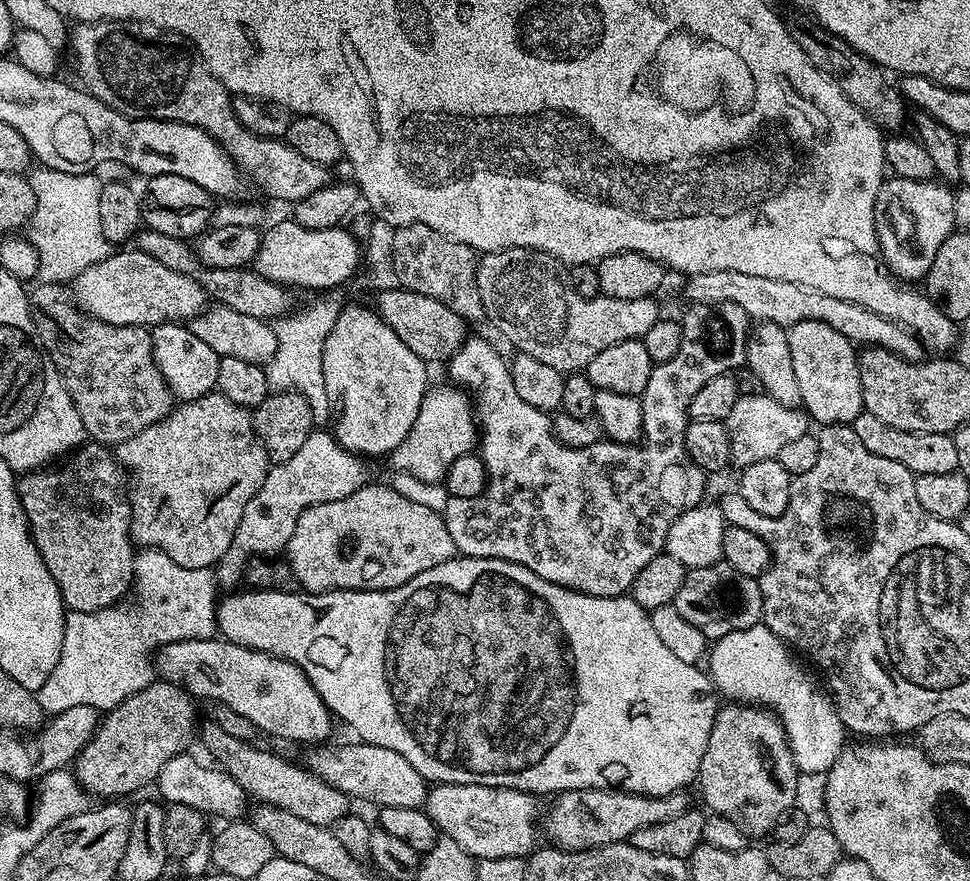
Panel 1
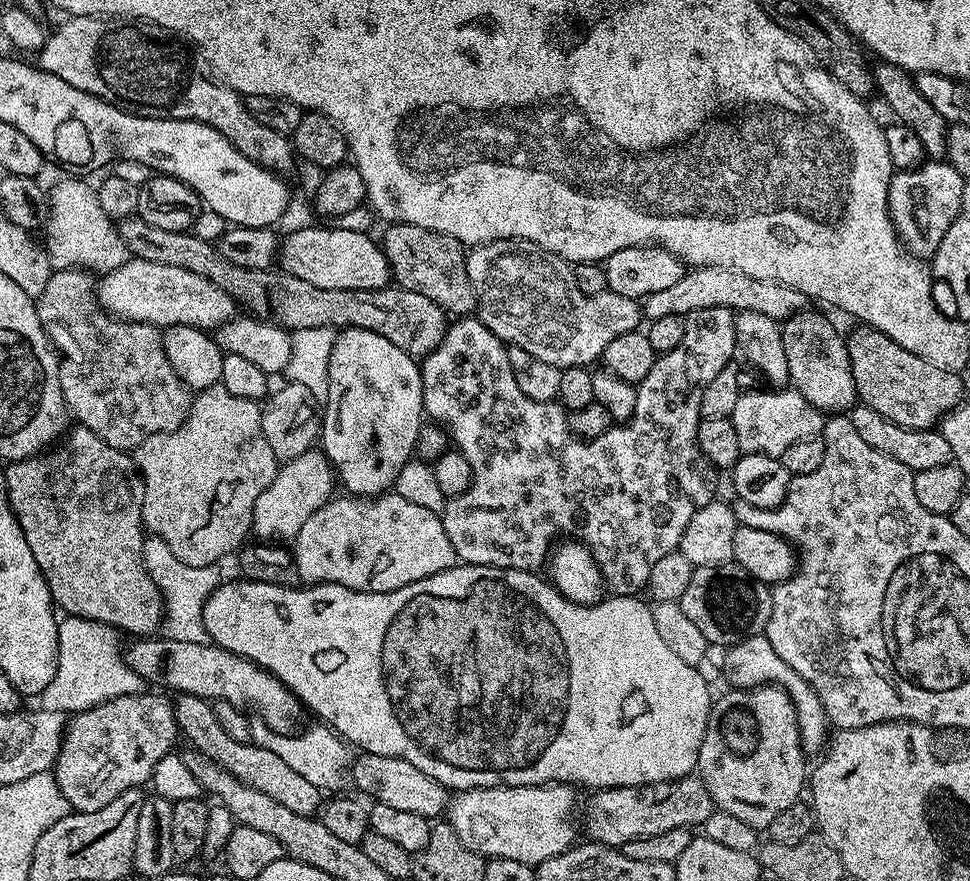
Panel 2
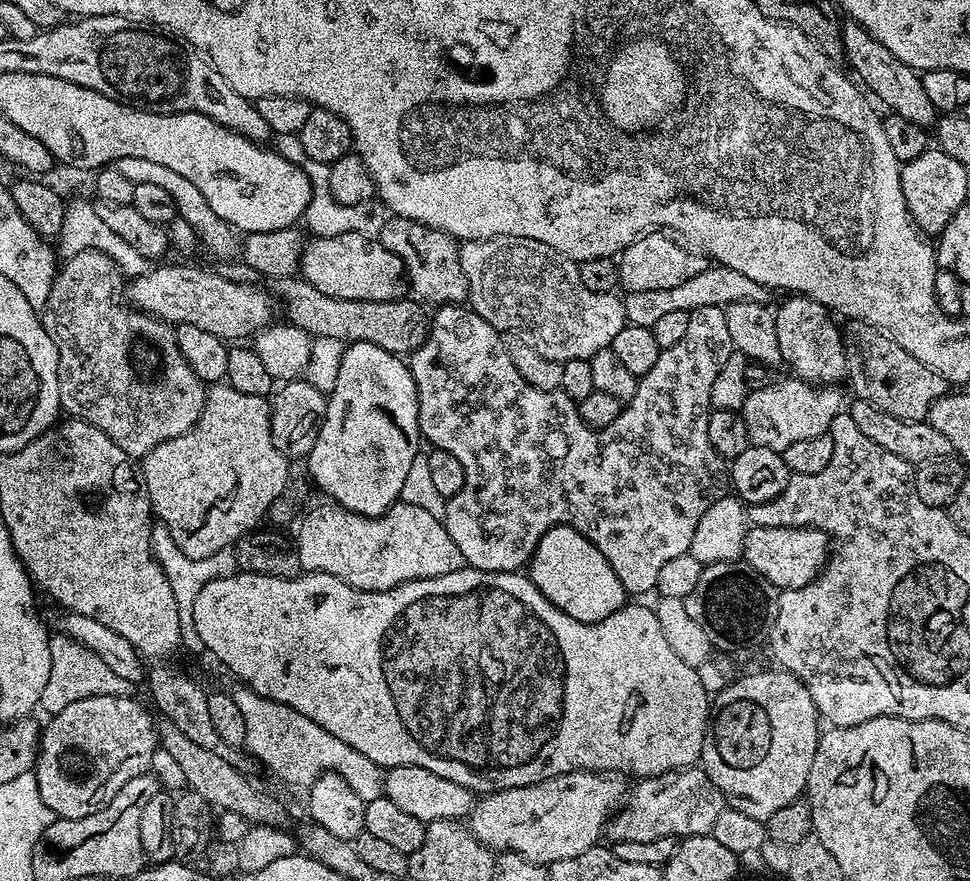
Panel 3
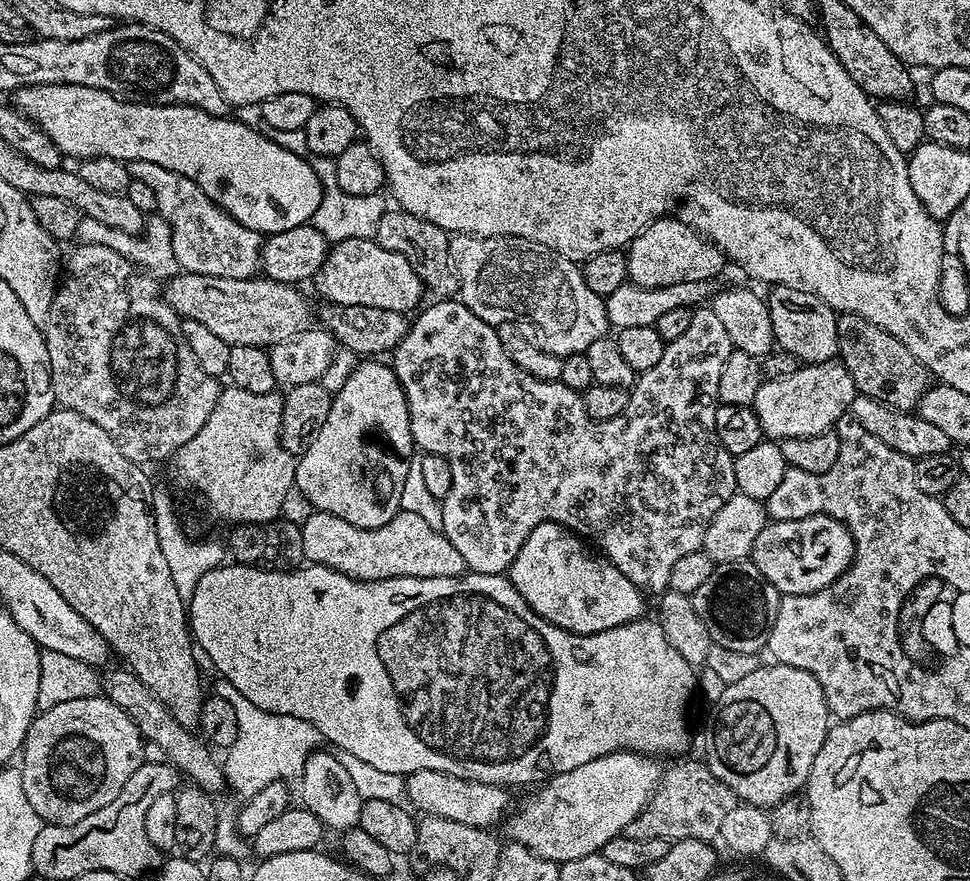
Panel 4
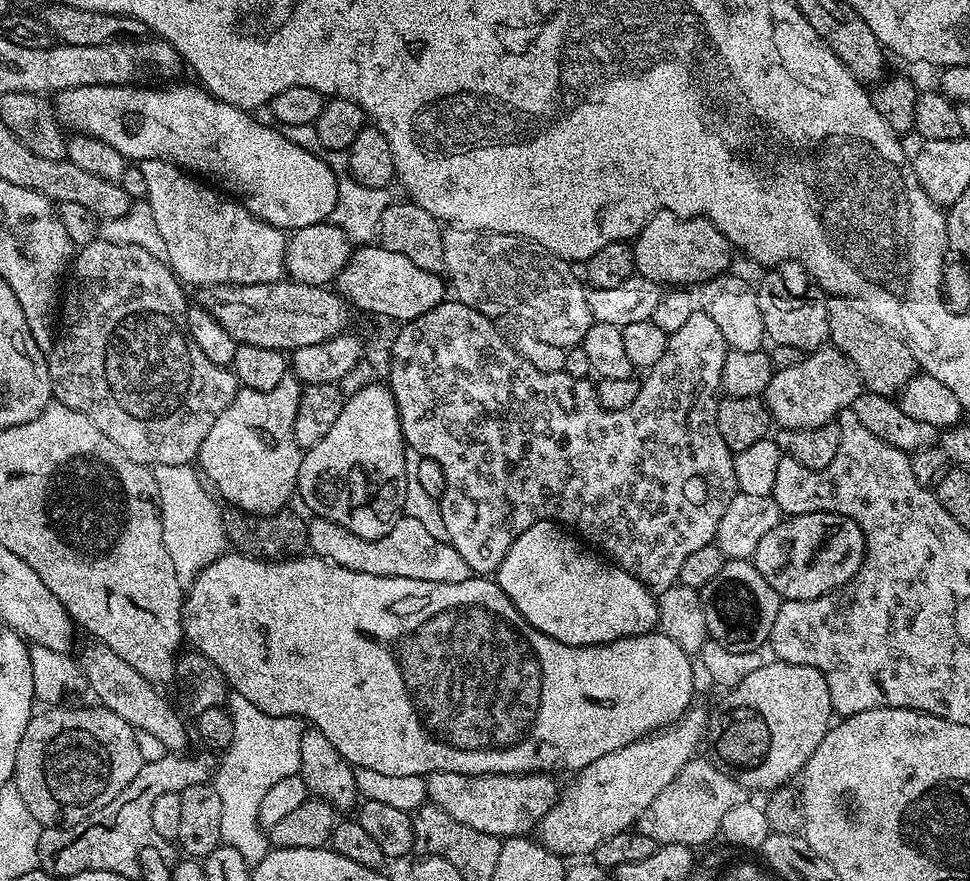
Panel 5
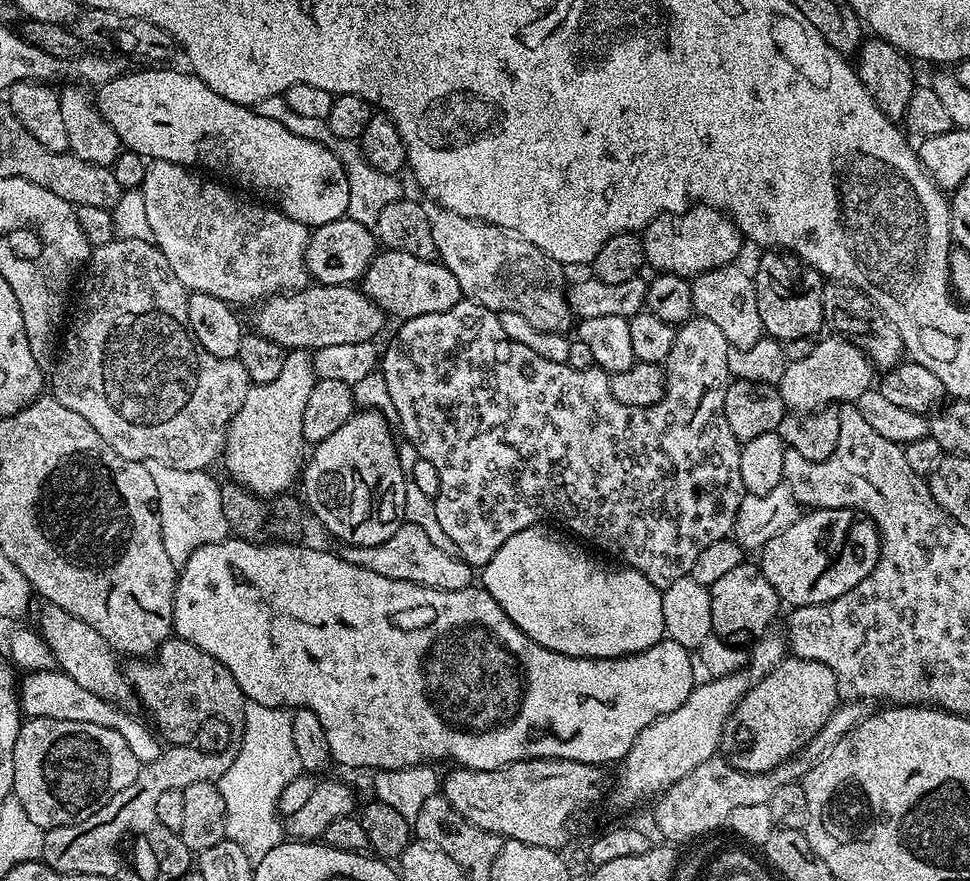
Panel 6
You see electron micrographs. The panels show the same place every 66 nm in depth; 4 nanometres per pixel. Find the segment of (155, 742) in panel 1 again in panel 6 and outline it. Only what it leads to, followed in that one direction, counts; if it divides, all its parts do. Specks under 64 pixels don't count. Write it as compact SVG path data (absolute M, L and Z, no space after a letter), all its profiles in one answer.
M50 717L25 719L18 730L18 742L14 742L14 782L12 791L22 802L26 814L34 826L42 829L76 824L94 814L103 804L110 802L114 794L126 790L134 778L138 778L141 762L130 750L129 743L119 732L91 722L58 721Z

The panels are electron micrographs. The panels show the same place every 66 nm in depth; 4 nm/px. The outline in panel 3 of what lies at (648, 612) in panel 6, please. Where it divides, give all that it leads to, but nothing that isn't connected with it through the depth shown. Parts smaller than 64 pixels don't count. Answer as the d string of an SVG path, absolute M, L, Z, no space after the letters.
M565 524L554 526L542 534L527 565L526 575L553 606L583 624L602 622L602 618L610 618L610 614L623 608L626 603L622 582L618 582L618 576L598 546Z

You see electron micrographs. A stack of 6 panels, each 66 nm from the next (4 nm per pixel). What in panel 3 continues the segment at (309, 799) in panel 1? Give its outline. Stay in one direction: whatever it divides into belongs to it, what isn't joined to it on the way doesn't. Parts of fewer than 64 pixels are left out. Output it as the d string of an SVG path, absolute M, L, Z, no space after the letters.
M160 664L157 668L149 667L146 672L146 685L152 691L152 700L161 708L163 719L174 722L186 738L198 742L198 746L206 750L214 750L218 758L226 758L238 771L248 774L254 768L253 761L239 748L228 748L222 738L218 738L214 726L210 723L210 706L208 705L208 692L200 689L200 684L192 676L187 676L180 668L171 668L168 664Z

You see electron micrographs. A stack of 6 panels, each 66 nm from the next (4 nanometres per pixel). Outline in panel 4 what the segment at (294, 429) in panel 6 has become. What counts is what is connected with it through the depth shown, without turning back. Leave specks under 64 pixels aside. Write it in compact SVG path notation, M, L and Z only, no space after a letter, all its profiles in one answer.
M225 387L214 410L210 410L210 418L206 418L206 426L202 426L202 430L198 430L198 434L194 434L186 446L174 453L176 472L181 482L196 492L204 492L204 504L209 514L227 526L265 524L275 520L281 515L280 507L287 502L288 495L293 495L297 457L287 452L280 441L283 405L284 398L279 391L250 394L250 390Z

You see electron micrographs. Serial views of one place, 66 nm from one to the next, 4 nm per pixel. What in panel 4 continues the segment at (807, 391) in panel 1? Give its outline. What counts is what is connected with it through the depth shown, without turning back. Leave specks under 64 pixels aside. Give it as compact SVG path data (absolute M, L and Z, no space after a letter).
M773 284L767 293L770 310L770 326L774 326L774 338L778 348L797 356L801 365L824 364L828 360L836 360L840 350L837 313L822 298L805 292L799 286L790 284Z

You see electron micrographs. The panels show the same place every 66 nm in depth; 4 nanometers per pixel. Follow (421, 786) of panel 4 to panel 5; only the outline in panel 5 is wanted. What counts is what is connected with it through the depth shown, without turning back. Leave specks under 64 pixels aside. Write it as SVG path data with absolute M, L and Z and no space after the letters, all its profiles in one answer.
M433 770L426 777L428 781L428 800L438 805L450 818L490 834L507 838L509 836L528 836L539 825L540 819L554 805L558 787L551 775L543 772L518 774L458 774L457 772L438 772Z

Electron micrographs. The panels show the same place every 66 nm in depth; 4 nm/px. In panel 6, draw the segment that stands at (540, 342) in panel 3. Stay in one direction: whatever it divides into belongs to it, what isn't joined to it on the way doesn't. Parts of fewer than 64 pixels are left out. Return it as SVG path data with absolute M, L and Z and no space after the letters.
M440 210L437 213L437 216L435 213L431 217L436 255L440 263L448 267L450 274L458 278L461 297L486 306L497 314L522 314L522 318L526 318L532 326L538 326L538 330L567 333L573 327L574 317L568 305L566 279L564 280L565 265L550 258L542 250L538 250L538 246L526 242L509 228L499 228L496 224L487 224L484 220L471 220L453 212Z

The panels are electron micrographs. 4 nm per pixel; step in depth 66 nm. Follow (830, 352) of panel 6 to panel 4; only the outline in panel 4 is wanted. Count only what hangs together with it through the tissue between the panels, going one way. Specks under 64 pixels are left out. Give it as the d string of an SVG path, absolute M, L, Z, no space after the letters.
M828 360L824 364L796 366L793 372L784 372L773 380L765 379L758 386L750 407L756 412L756 420L765 437L779 442L833 431L838 418L849 415L856 395L854 378L850 378L846 366Z

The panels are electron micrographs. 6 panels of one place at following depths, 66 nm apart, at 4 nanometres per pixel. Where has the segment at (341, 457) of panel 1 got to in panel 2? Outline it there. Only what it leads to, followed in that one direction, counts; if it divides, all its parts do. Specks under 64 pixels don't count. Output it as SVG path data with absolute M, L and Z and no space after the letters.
M313 450L302 454L293 460L285 460L276 469L276 477L274 482L270 482L270 486L266 486L266 490L262 490L262 494L258 496L258 502L254 504L252 511L252 532L255 533L261 541L264 542L292 542L295 541L296 535L302 530L302 526L306 522L306 518L310 518L310 514L314 514L314 510L318 510L322 505L333 499L332 492L338 488L336 473L324 456L323 451Z

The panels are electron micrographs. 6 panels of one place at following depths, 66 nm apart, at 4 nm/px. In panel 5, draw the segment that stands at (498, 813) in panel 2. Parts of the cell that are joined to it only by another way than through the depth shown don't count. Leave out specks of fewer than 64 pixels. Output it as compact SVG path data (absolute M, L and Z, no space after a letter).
M693 706L674 724L662 728L651 736L643 737L610 754L602 754L594 762L580 769L571 777L572 785L561 791L556 805L540 819L539 843L561 858L584 858L595 853L606 838L629 831L639 821L641 814L658 798L658 794L697 755L706 740L708 731L707 711Z

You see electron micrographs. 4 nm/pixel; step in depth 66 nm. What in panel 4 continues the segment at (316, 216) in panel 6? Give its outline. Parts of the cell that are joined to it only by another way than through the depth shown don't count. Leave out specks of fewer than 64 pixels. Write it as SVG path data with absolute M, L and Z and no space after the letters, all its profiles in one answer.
M31 84L17 88L14 98L16 109L50 134L54 146L58 146L64 157L72 159L73 156L73 161L79 162L105 156L125 162L145 160L166 166L166 170L190 178L190 182L201 188L219 208L255 232L273 236L282 230L294 230L294 226L309 223L322 202L324 188L312 169L311 159L283 149L271 135L263 136L258 129L232 120L231 115L211 116L192 104L145 104L121 100L108 92L73 84Z

